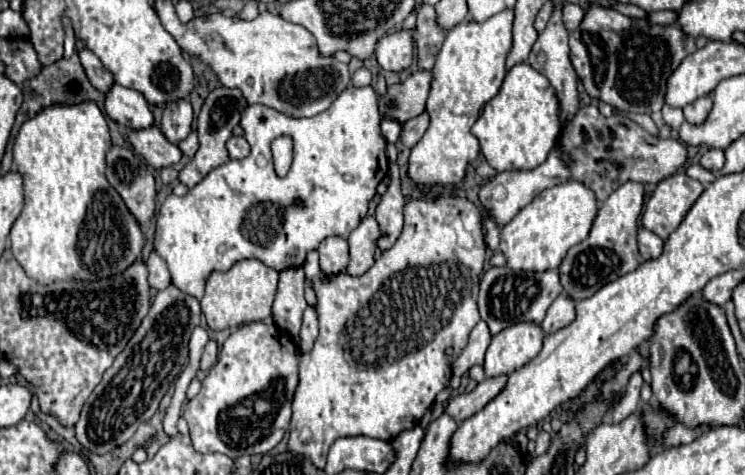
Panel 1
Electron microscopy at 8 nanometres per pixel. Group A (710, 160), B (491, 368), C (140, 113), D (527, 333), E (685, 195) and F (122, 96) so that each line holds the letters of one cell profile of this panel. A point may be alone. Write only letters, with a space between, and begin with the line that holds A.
A
B D
C F
E

